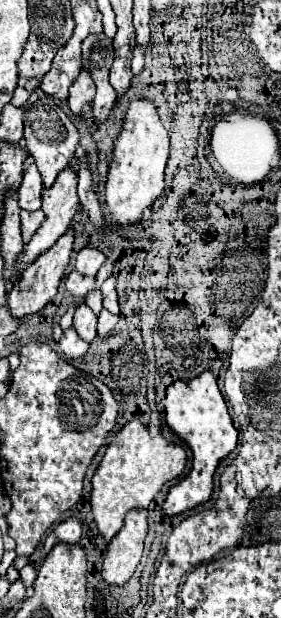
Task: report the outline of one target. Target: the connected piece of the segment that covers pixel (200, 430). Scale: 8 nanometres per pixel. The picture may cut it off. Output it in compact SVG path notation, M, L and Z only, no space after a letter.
M210 370L202 372L196 378L188 380L176 380L166 388L166 398L164 398L164 412L166 412L166 422L170 430L180 436L186 446L192 452L192 468L186 474L184 480L174 484L168 492L168 498L164 502L164 512L168 516L180 514L184 510L190 510L206 500L210 500L212 488L214 488L214 472L218 462L230 454L236 448L238 440L238 430L232 424L232 418L228 414L228 406L220 394L220 388L216 384L216 378L212 376Z

